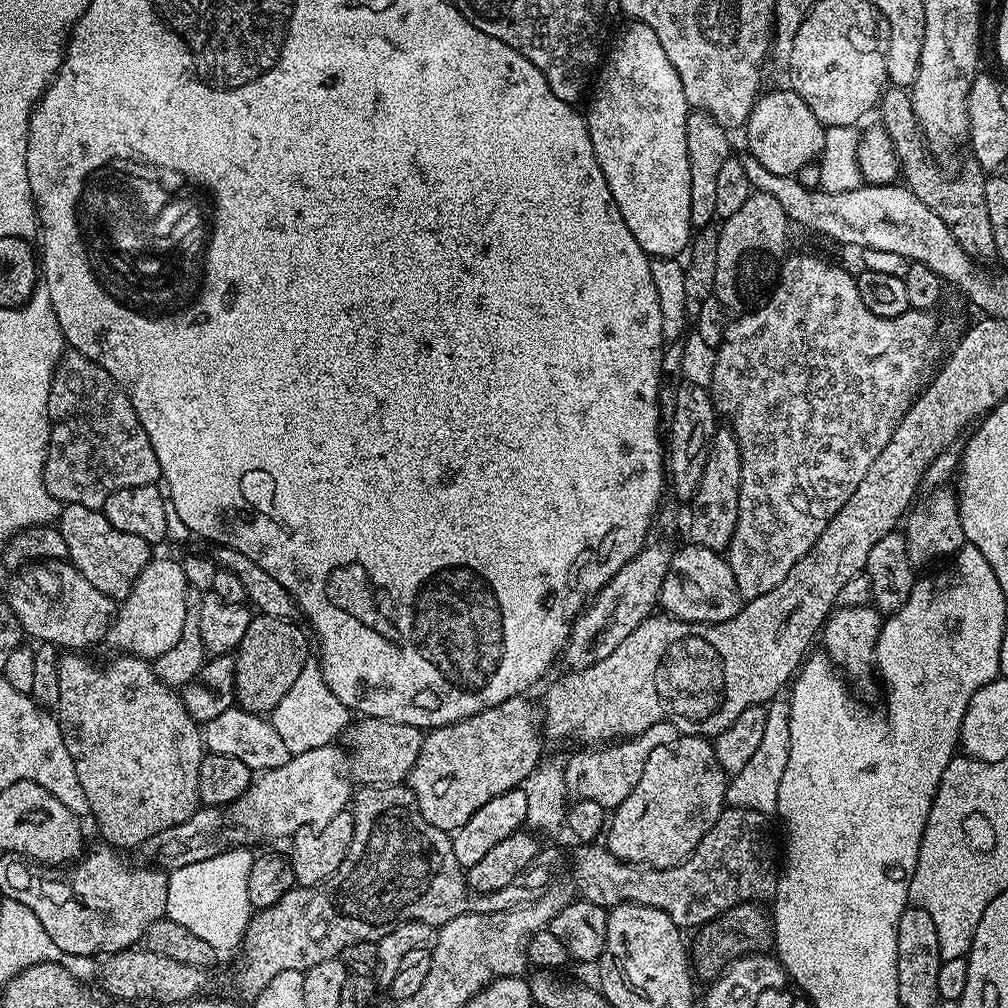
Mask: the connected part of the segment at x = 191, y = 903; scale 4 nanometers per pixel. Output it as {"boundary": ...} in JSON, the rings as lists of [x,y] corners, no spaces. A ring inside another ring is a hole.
{"boundary":[[[232,848],[229,852],[217,851],[215,856],[202,862],[171,869],[166,890],[167,919],[179,922],[198,938],[210,942],[217,953],[239,949],[254,915],[248,890],[253,859],[253,853],[248,853],[246,849]]]}

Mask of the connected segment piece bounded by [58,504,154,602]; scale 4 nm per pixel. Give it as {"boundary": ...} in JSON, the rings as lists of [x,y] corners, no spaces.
{"boundary":[[[66,504],[60,509],[58,527],[62,534],[62,542],[66,542],[67,559],[72,567],[94,586],[94,590],[102,590],[113,602],[122,602],[130,594],[138,574],[153,559],[153,545],[147,544],[135,534],[126,534],[122,530],[114,530],[104,517],[103,511],[90,506]]]}

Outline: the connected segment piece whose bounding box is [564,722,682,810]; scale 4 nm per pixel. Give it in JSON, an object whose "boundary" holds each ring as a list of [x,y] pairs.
{"boundary":[[[658,722],[642,734],[621,739],[619,742],[608,742],[603,746],[592,746],[589,752],[576,752],[567,757],[564,766],[566,790],[572,800],[589,800],[598,802],[606,810],[614,810],[638,786],[638,778],[642,778],[642,770],[646,770],[646,758],[658,746],[666,746],[666,742],[674,742],[681,732],[672,724]]]}

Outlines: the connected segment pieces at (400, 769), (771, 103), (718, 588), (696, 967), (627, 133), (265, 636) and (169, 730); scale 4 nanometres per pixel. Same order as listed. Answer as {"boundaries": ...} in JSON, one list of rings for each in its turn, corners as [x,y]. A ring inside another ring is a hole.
{"boundaries":[[[[365,716],[359,722],[361,724],[353,723],[346,732],[351,779],[360,786],[398,784],[407,781],[414,762],[418,762],[425,733],[414,726],[406,726],[373,716]]],[[[784,88],[757,95],[742,133],[748,139],[747,151],[758,158],[758,162],[762,162],[770,174],[796,176],[811,160],[813,163],[819,157],[824,145],[825,127],[818,122],[818,118],[814,118],[814,110],[806,106],[799,94]]],[[[685,543],[685,548],[677,547],[672,554],[670,570],[666,570],[666,578],[662,582],[662,590],[658,601],[659,607],[667,615],[675,616],[691,624],[717,624],[741,615],[742,597],[734,582],[734,574],[730,570],[727,559],[721,553],[710,550],[701,544]]],[[[756,902],[739,904],[695,929],[693,936],[696,937],[693,940],[691,937],[690,940],[690,966],[699,979],[701,976],[704,982],[711,982],[722,975],[735,960],[741,960],[743,956],[759,956],[773,951],[772,917],[765,909],[763,912],[760,908],[763,907]]],[[[632,22],[629,25],[629,28],[617,38],[616,45],[614,45],[614,40],[611,47],[607,49],[606,59],[599,69],[598,79],[595,81],[594,91],[591,93],[591,96],[593,95],[592,101],[590,101],[591,96],[587,101],[587,104],[589,103],[588,112],[586,111],[588,133],[590,134],[590,142],[594,146],[594,154],[598,158],[598,166],[610,186],[610,194],[614,194],[614,202],[622,214],[622,222],[626,222],[630,234],[634,234],[634,242],[638,242],[638,246],[642,246],[642,250],[650,258],[676,258],[681,255],[680,251],[683,253],[689,247],[694,236],[692,219],[688,209],[688,161],[684,150],[684,121],[686,119],[684,91],[682,90],[682,82],[678,78],[678,72],[674,70],[674,66],[670,66],[670,58],[666,58],[666,52],[662,50],[662,44],[658,42],[658,36],[654,34],[654,30],[650,30],[650,26],[645,24]]],[[[253,615],[250,626],[246,626],[246,634],[242,634],[242,642],[234,649],[234,690],[239,707],[257,714],[272,713],[289,693],[310,657],[309,633],[305,632],[292,620]]],[[[64,654],[59,657],[58,670],[58,700],[54,707],[55,715],[60,721],[60,729],[66,742],[66,750],[70,750],[70,758],[74,762],[74,774],[78,774],[78,783],[86,793],[88,812],[96,819],[96,824],[100,827],[100,836],[105,845],[116,850],[124,848],[139,849],[154,834],[162,834],[162,830],[170,830],[170,826],[178,826],[178,822],[186,822],[201,807],[200,795],[198,794],[198,770],[202,758],[206,754],[202,728],[198,721],[186,710],[186,706],[180,701],[179,691],[168,687],[161,682],[156,673],[155,667],[149,661],[142,660],[138,656],[131,654],[117,655],[117,660],[112,660],[109,664],[104,664],[101,668],[92,668],[92,664],[84,654]]]]}

